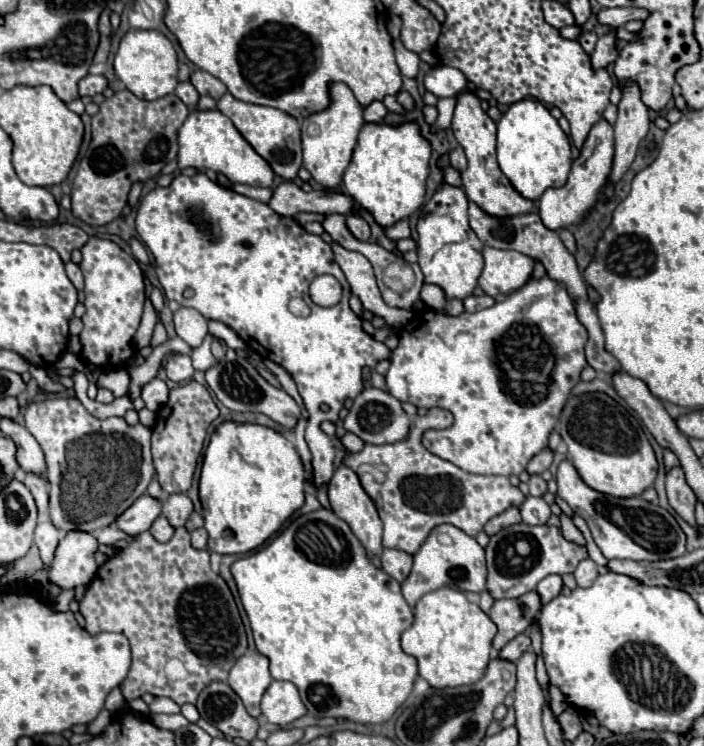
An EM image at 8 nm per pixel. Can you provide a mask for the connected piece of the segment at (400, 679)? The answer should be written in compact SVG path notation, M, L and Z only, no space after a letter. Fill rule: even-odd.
M320 508L316 512L304 514L294 518L270 544L266 544L264 548L260 548L258 552L244 556L240 560L236 560L230 566L230 572L236 580L238 586L238 594L242 600L242 606L248 614L250 626L252 626L252 636L254 636L254 644L258 648L260 654L264 654L270 660L270 674L274 680L288 680L292 684L296 684L300 698L304 702L304 706L308 708L308 714L314 718L348 718L352 722L362 722L362 724L382 724L386 720L390 720L394 716L394 712L406 702L406 698L410 696L412 688L414 688L414 678L418 676L418 664L412 656L404 654L404 650L400 648L400 636L402 632L412 624L412 610L406 604L400 584L388 576L386 572L382 572L380 568L374 568L372 562L368 560L362 544L358 542L358 538L352 534L350 526L340 520L332 510L328 508Z

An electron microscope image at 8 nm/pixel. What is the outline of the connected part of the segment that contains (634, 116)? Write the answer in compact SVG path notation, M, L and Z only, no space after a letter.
M632 80L622 86L622 100L618 104L618 120L614 124L616 154L610 174L610 182L618 182L622 174L630 168L640 140L648 134L650 110L642 104L640 88Z

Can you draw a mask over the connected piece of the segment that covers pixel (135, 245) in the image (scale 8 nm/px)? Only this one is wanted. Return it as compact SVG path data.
M132 238L129 241L129 244L130 244L134 258L136 258L136 260L139 263L148 265L150 261L149 261L149 257L148 257L148 254L144 245L135 238Z

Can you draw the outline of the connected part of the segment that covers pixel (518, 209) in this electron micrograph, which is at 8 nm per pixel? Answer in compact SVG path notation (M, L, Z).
M464 90L458 94L458 104L454 110L452 120L452 132L458 140L458 144L464 148L468 158L468 168L462 172L462 186L466 190L466 196L470 202L474 202L478 208L482 208L486 214L496 218L506 216L518 216L528 214L536 210L536 202L524 198L504 176L504 172L498 168L496 162L496 122L480 108L480 100Z

